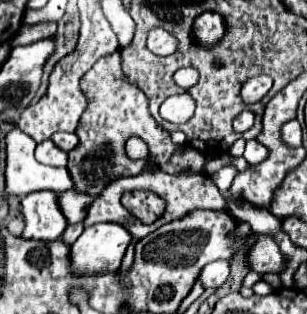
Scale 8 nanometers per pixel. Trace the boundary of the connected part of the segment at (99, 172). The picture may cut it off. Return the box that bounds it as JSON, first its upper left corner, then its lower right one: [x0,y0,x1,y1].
[67,50,205,196]

